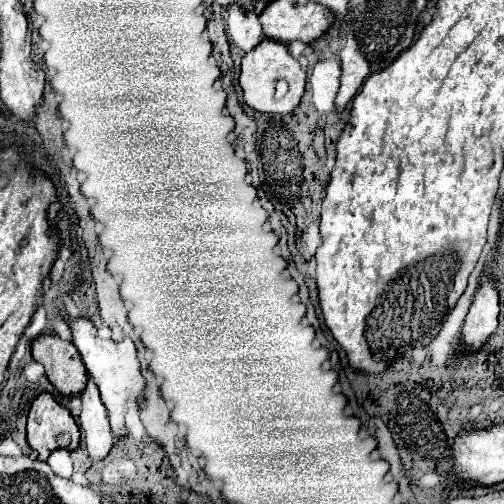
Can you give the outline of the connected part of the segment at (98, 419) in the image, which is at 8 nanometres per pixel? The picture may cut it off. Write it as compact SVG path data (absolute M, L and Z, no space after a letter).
M89 376L85 390L81 392L81 428L85 430L85 442L89 456L93 460L101 460L109 454L113 446L113 434L109 428L107 410L103 406L101 394L93 378Z

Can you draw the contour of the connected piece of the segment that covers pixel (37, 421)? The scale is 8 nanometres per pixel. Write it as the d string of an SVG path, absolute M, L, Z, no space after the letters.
M41 392L27 414L27 440L45 462L51 450L75 450L79 444L79 428L71 412L59 404L51 392Z

